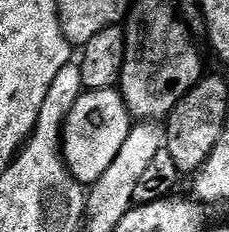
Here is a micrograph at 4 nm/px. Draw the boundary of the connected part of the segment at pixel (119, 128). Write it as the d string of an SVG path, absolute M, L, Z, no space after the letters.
M116 88L90 89L82 92L81 98L71 107L71 115L65 120L63 156L71 175L81 185L91 187L115 163L115 155L127 143L131 128L129 109Z

